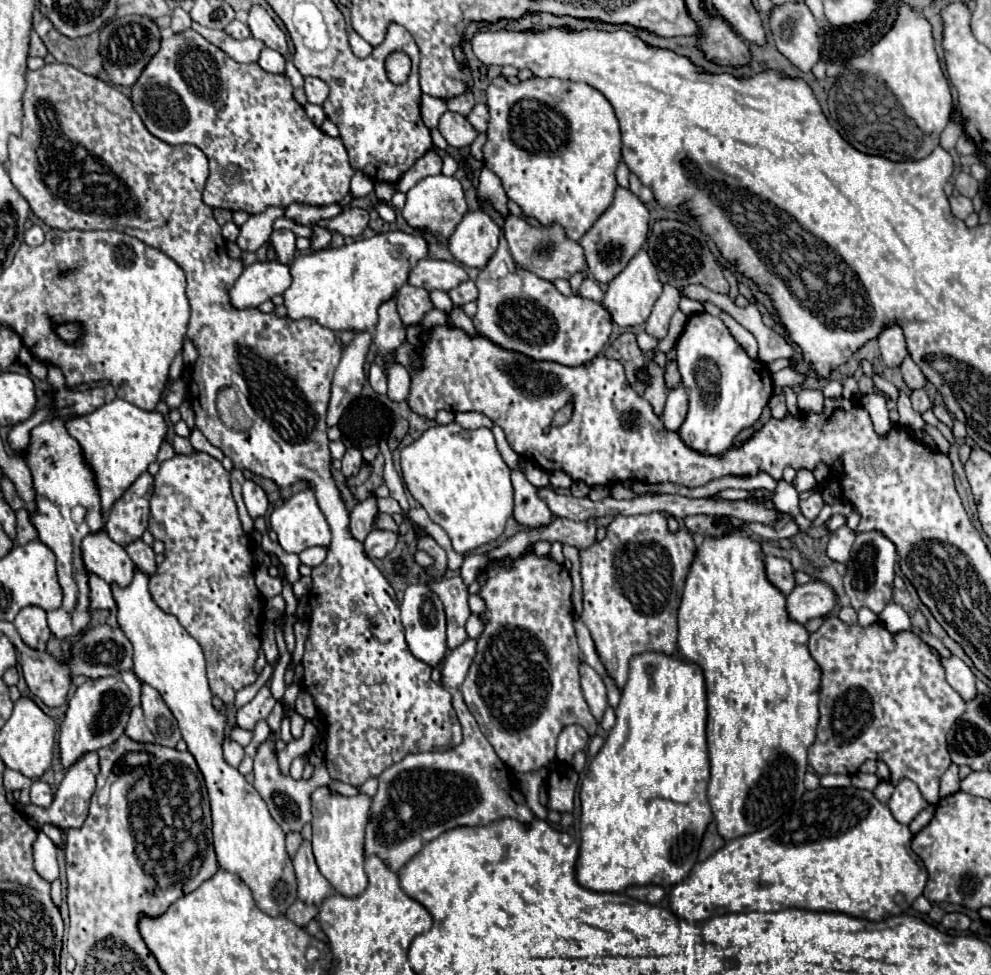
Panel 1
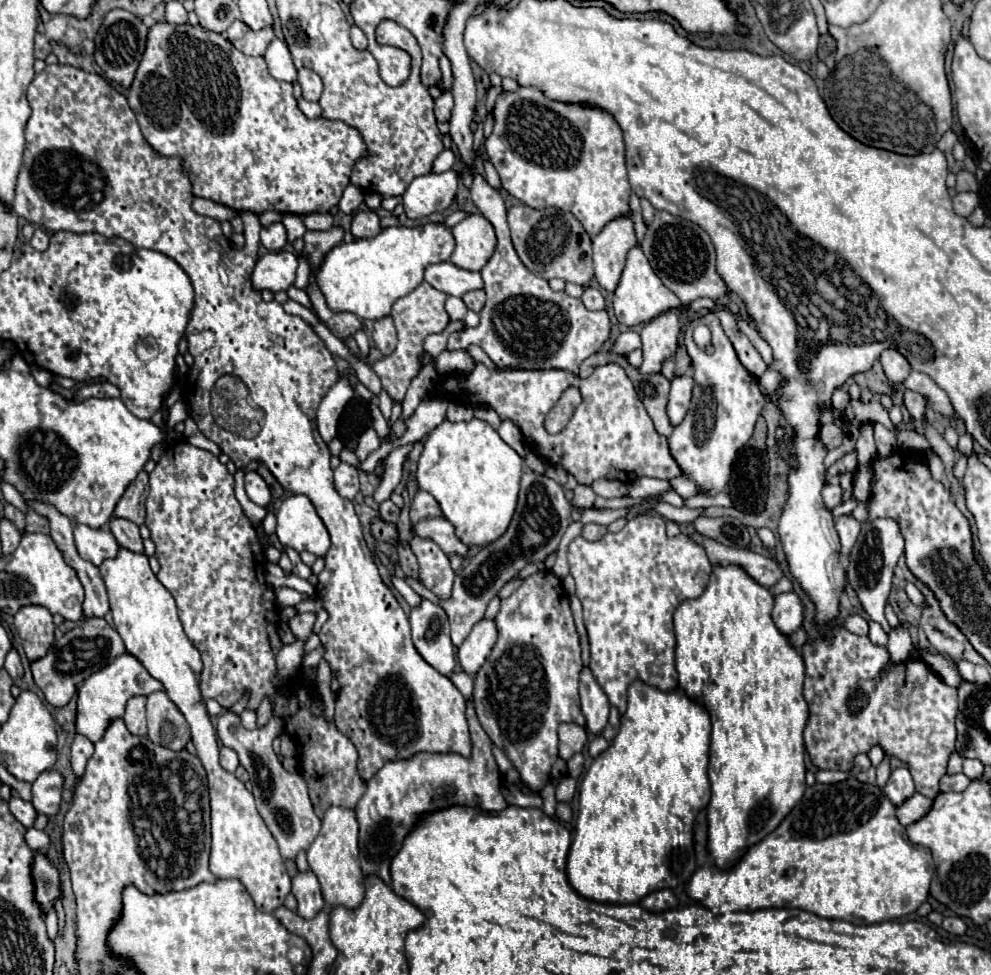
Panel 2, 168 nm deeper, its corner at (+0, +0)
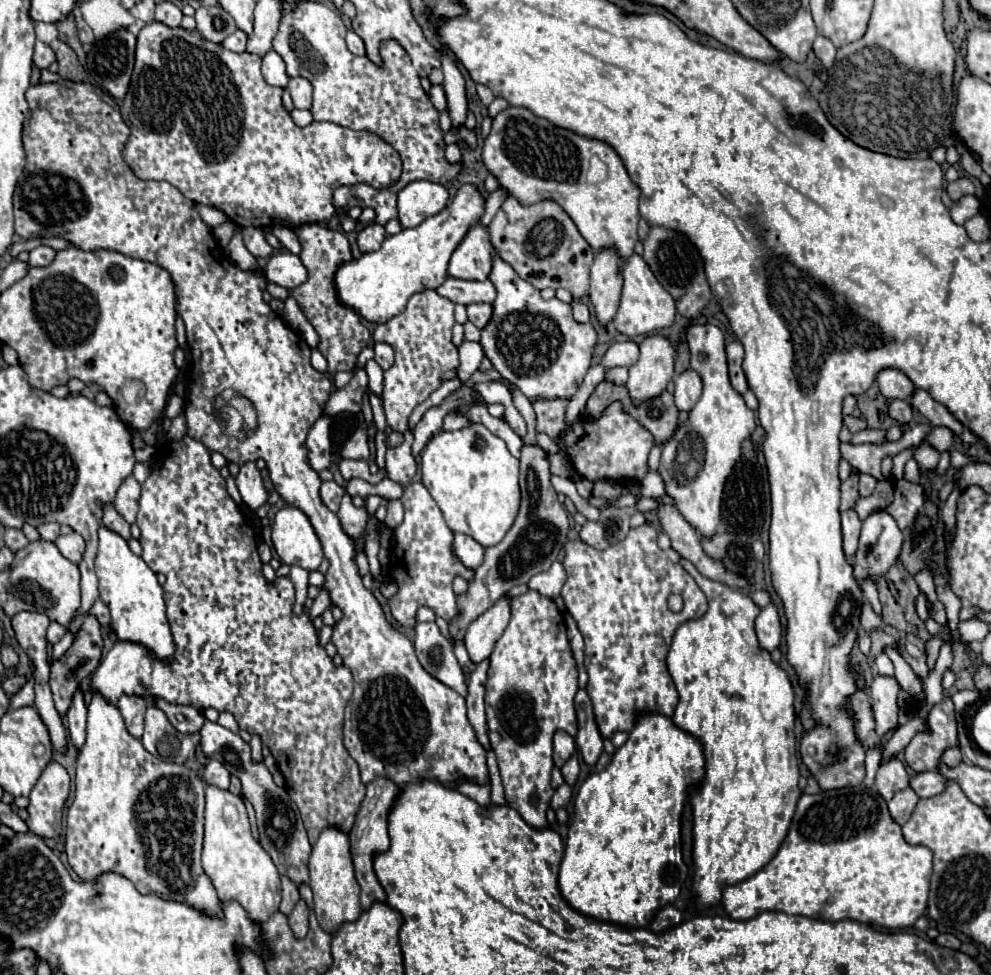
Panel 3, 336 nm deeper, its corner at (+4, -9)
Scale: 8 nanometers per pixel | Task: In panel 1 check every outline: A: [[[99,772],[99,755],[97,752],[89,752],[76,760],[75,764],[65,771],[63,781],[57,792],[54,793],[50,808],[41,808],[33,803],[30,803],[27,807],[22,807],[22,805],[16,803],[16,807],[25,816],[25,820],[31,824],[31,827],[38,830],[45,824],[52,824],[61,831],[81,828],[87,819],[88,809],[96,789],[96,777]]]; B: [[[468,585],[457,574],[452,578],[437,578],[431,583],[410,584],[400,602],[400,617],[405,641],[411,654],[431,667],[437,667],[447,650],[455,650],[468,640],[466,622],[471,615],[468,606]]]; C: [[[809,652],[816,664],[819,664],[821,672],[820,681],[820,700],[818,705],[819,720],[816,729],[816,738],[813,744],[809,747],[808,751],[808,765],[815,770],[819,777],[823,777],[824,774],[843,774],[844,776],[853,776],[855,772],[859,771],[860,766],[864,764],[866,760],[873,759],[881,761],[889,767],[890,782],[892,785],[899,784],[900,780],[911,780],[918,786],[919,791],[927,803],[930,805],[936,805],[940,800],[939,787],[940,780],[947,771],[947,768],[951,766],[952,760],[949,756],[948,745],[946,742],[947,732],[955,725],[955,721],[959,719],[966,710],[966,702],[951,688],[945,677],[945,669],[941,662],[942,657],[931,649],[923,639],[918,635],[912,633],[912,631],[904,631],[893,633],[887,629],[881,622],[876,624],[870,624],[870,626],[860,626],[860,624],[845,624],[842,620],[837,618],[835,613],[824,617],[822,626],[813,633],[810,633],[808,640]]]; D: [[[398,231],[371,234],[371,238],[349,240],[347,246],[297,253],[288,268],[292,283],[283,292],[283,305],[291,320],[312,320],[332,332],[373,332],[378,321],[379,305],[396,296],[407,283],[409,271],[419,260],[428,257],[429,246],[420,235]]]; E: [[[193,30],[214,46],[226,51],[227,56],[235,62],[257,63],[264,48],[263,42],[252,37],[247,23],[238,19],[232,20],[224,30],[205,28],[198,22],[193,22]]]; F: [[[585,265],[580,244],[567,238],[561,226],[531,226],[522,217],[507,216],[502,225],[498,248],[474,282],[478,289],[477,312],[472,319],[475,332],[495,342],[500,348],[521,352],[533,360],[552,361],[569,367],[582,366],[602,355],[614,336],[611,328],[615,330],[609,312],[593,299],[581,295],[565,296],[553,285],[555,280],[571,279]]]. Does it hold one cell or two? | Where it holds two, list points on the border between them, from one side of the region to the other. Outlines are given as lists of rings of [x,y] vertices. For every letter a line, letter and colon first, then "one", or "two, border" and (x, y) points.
A: one
B: two, border (428, 583), (428, 587), (440, 599), (443, 606), (445, 614), (445, 642), (448, 648)
C: one
D: one
E: two, border (223, 31), (237, 39), (251, 37)
F: two, border (503, 234), (509, 256), (518, 267), (531, 271), (538, 277), (552, 282)

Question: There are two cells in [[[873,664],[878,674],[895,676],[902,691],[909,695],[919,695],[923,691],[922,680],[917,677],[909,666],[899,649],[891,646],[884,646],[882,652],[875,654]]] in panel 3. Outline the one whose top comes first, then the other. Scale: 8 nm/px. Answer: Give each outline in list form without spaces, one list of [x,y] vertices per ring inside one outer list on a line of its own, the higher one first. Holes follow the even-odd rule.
[[[884,646],[882,653],[885,653],[893,662],[894,676],[899,682],[901,690],[906,691],[911,696],[919,695],[923,691],[922,680],[917,677],[917,674],[902,657],[900,650],[891,646]]]
[[[885,653],[875,654],[873,658],[873,664],[876,666],[878,674],[886,676],[894,676],[893,662],[890,661],[889,657]]]

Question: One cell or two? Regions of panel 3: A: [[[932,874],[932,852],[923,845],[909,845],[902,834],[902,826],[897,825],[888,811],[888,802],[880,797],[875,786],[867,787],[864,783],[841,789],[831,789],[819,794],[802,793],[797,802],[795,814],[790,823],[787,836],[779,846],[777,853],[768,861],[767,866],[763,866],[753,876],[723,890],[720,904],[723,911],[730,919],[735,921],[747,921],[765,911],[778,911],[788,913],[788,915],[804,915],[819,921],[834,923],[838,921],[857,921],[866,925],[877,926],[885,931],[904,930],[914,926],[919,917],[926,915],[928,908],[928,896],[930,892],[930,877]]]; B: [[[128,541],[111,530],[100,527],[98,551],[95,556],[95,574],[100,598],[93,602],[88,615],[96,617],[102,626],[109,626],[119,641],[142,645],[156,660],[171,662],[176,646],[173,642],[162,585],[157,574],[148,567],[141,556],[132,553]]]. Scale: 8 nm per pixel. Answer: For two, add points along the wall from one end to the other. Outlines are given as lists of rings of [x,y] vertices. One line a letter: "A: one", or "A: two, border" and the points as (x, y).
A: one
B: two, border (100, 598), (109, 612), (109, 626)

